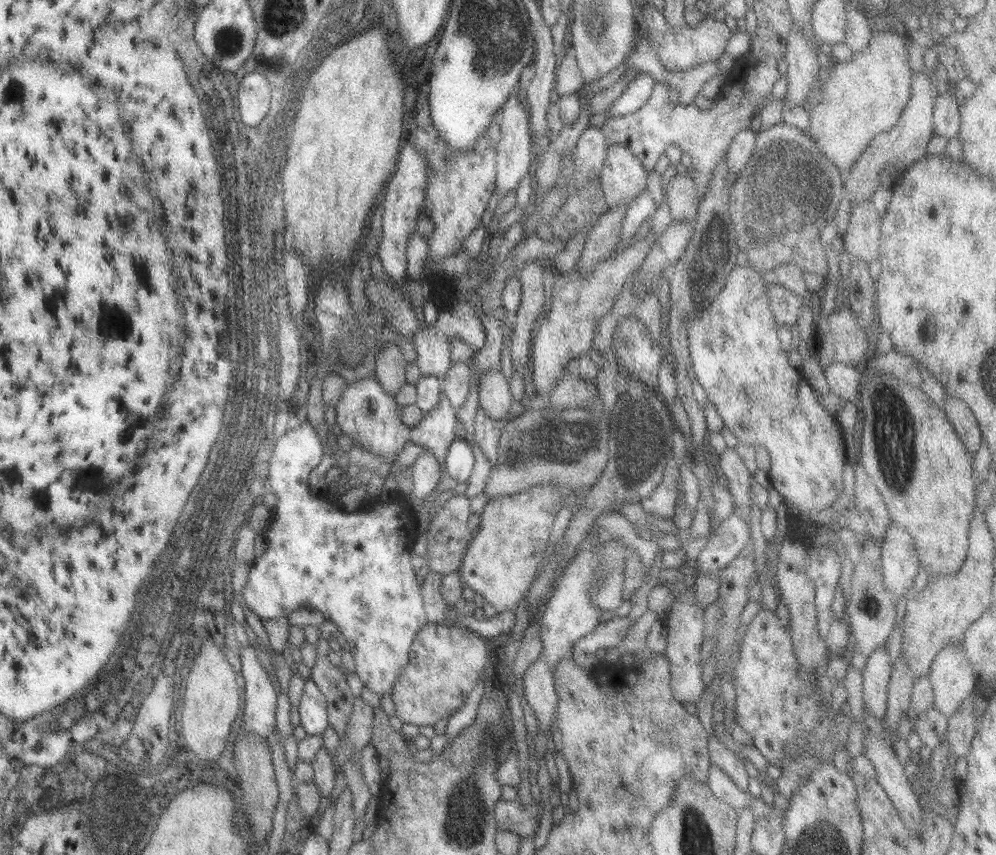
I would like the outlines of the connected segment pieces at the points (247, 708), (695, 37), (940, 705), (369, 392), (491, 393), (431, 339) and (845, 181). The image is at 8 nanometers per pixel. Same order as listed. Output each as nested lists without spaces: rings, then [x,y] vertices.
[[[251,645],[238,648],[241,662],[240,681],[244,685],[243,723],[241,730],[259,735],[271,741],[275,729],[274,710],[276,696],[273,686],[259,663],[257,653]]]
[[[645,6],[642,10],[644,24],[647,28],[645,37],[649,39],[650,46],[657,54],[659,63],[662,68],[671,74],[687,71],[693,66],[713,61],[716,62],[718,57],[724,53],[724,47],[731,35],[724,22],[714,19],[709,15],[705,24],[690,28],[685,23],[679,29],[669,29],[662,18],[661,12],[653,9],[651,6]]]
[[[959,643],[945,645],[935,653],[929,665],[928,679],[932,707],[944,717],[951,716],[976,688],[975,675]]]
[[[369,374],[347,384],[347,388],[339,394],[334,409],[335,423],[332,428],[336,432],[349,435],[349,438],[353,439],[353,447],[359,447],[364,452],[379,456],[390,465],[400,453],[403,444],[410,440],[410,428],[401,422],[398,413],[400,411],[393,396],[387,396],[387,392],[383,392],[375,374]]]
[[[489,370],[479,377],[478,406],[499,424],[516,409],[508,382],[500,371]]]
[[[467,302],[454,304],[453,307],[445,312],[439,312],[433,324],[426,324],[424,328],[419,328],[413,332],[411,339],[415,351],[415,366],[419,369],[420,376],[435,376],[439,380],[443,379],[445,372],[451,364],[449,358],[450,340],[461,340],[471,348],[477,351],[484,342],[484,328],[475,311],[481,310],[481,304],[473,308]]]
[[[923,71],[912,73],[909,100],[895,124],[886,132],[875,135],[850,168],[842,173],[843,196],[848,199],[850,210],[857,201],[871,198],[873,191],[879,185],[879,174],[883,173],[885,168],[892,169],[895,161],[899,161],[904,169],[927,154],[928,140],[932,136],[933,102],[937,96],[935,80],[931,75],[927,77]]]

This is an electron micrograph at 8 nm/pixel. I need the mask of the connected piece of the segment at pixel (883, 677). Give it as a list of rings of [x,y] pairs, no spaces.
[[[875,647],[862,669],[862,701],[873,718],[882,719],[886,709],[886,688],[890,675],[885,647]]]

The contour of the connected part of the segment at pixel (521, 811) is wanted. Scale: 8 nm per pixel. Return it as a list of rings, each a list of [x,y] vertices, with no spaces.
[[[519,798],[504,801],[499,800],[493,805],[493,818],[497,828],[503,831],[514,832],[519,837],[533,837],[539,825],[536,816],[539,811],[533,799],[528,806],[523,806]]]

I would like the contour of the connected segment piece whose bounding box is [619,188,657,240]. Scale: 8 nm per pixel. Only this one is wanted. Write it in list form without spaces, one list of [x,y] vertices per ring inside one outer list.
[[[647,188],[637,193],[635,199],[631,200],[626,206],[621,222],[621,230],[619,230],[619,240],[633,238],[637,228],[654,214],[656,206]]]

